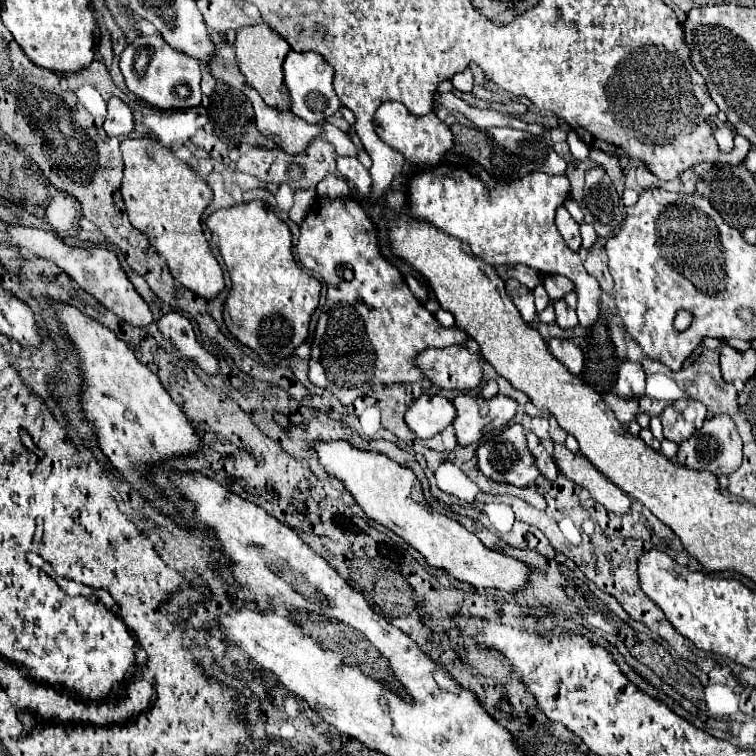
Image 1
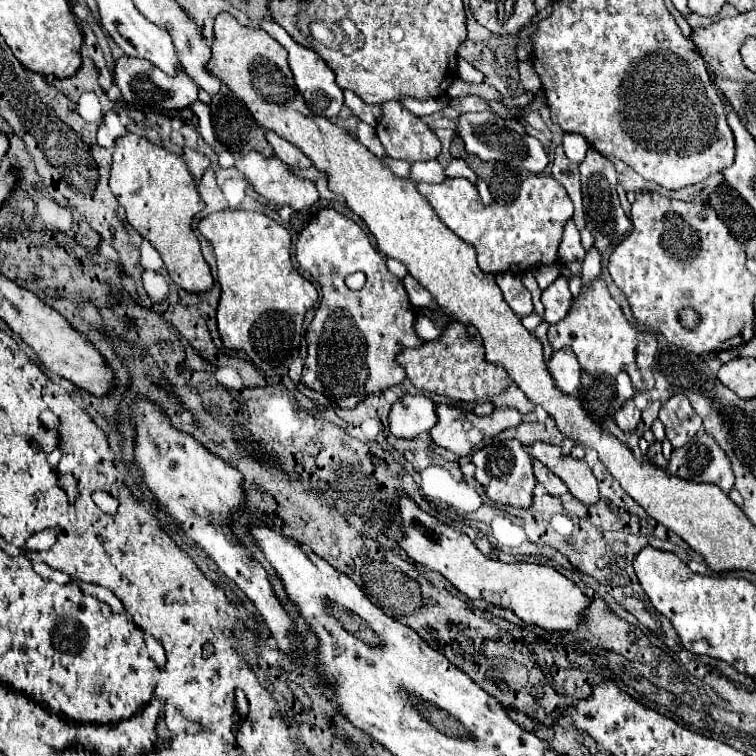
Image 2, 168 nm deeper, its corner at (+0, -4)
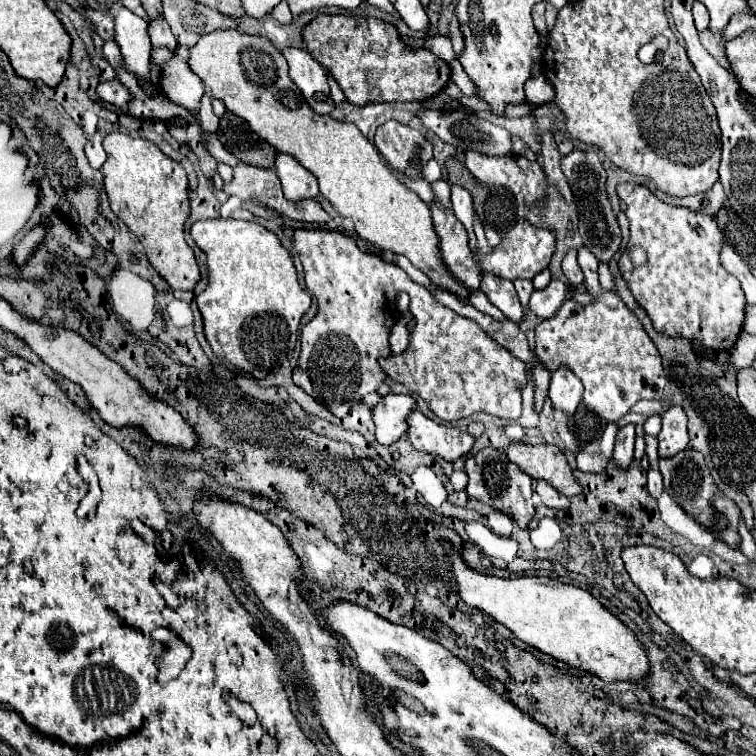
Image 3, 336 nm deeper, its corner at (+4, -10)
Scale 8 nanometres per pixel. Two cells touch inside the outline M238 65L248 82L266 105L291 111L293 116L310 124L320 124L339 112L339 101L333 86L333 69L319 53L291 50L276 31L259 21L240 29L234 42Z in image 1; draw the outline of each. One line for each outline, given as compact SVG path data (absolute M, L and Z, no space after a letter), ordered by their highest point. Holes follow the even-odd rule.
M259 21L257 25L240 29L234 42L238 65L248 82L266 105L289 111L289 96L284 85L283 63L291 51L290 45L276 31Z
M291 50L283 63L284 85L289 96L289 111L310 124L320 124L339 112L339 101L333 86L333 69L319 53Z

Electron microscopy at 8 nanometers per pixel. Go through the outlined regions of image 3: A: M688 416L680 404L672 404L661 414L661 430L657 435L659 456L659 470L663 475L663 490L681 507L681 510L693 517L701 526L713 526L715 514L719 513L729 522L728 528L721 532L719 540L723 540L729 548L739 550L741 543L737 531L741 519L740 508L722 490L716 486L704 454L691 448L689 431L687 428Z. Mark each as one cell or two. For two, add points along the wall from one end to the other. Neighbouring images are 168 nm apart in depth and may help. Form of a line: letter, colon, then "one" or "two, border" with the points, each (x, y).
A: two, border (689, 445), (672, 456), (661, 458)

